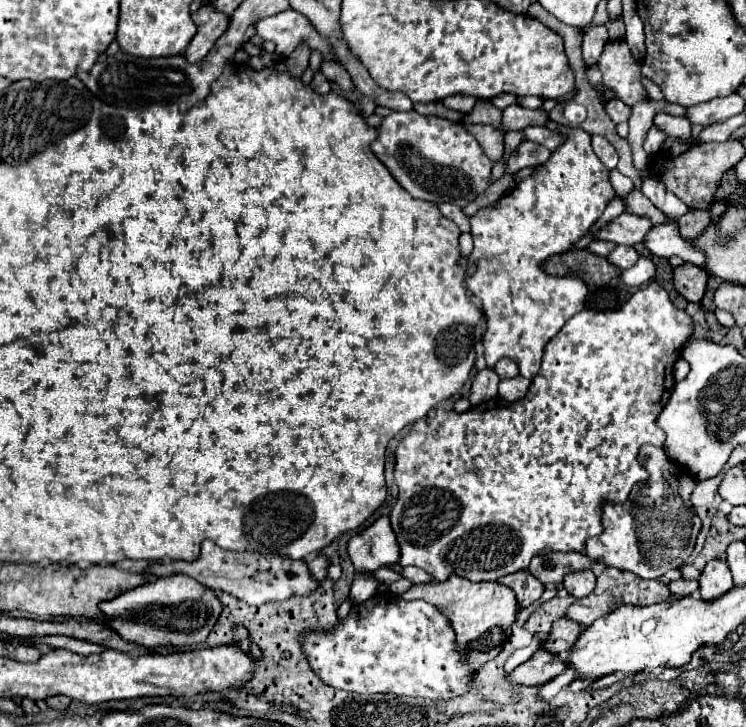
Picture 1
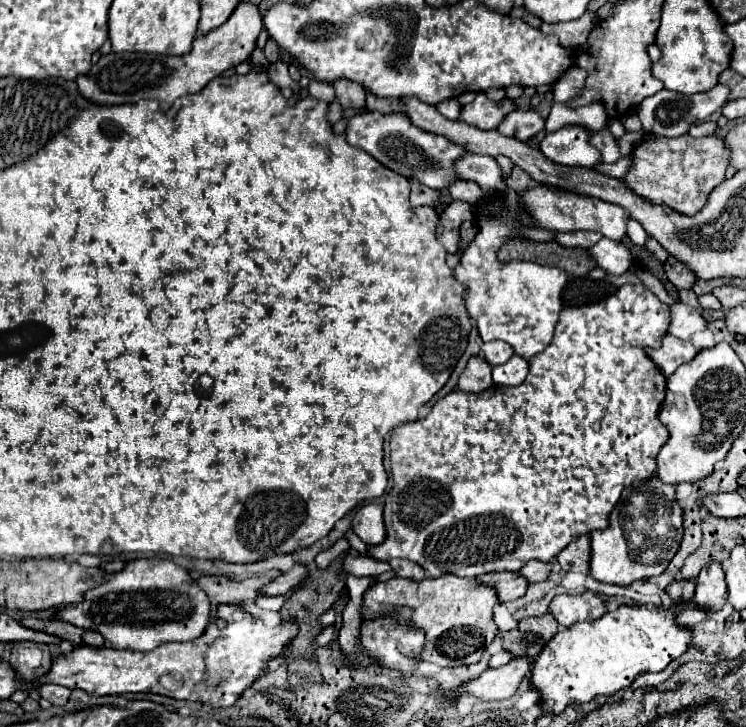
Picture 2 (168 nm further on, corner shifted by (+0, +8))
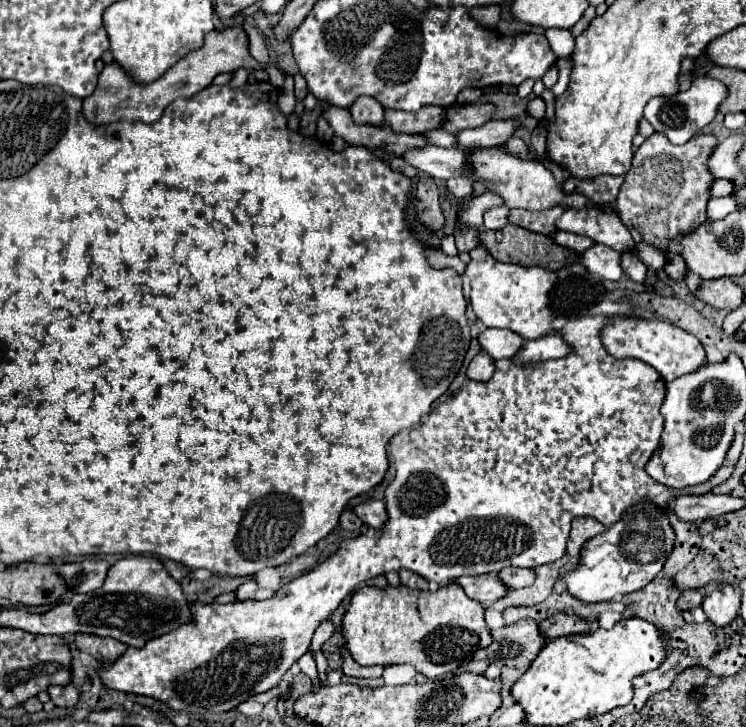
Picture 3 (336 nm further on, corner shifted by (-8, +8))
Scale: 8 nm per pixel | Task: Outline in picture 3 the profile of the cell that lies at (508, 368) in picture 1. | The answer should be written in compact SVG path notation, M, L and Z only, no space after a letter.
M485 329L479 335L479 343L495 361L511 359L523 347L523 339L509 329Z

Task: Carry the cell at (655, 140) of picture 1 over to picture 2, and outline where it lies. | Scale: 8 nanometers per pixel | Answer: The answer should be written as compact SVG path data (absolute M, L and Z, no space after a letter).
M717 83L713 89L703 91L703 93L695 93L695 95L683 95L677 91L669 91L669 89L661 89L655 95L649 95L641 101L641 105L637 107L637 115L643 123L645 133L655 133L661 137L681 137L689 131L691 125L695 125L697 121L705 121L711 113L719 111L729 97L729 89L721 83Z

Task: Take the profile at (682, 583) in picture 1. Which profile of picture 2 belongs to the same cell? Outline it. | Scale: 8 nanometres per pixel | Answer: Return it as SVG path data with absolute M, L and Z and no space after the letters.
M673 581L667 589L667 595L673 599L673 603L689 603L693 599L695 585L691 581Z

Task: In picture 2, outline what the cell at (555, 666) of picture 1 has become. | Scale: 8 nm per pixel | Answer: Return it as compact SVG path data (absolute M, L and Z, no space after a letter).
M527 657L521 659L513 659L511 663L497 667L497 669L487 669L483 671L479 677L461 683L459 687L445 691L443 693L443 701L441 705L449 705L459 701L459 697L463 695L471 695L477 701L501 701L501 699L509 699L515 695L519 683L523 677L527 677L531 671L531 663L527 661Z

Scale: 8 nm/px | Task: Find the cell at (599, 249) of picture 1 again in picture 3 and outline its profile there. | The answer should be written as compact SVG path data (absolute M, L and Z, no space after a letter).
M555 231L553 239L555 239L559 245L563 245L563 247L567 247L567 249L573 249L573 251L577 251L577 253L587 251L587 249L595 243L595 241L591 241L589 237L575 235L575 233L567 233L567 231Z

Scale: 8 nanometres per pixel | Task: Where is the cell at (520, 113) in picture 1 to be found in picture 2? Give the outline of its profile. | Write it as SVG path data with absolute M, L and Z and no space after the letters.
M477 93L475 101L461 107L461 121L475 125L479 129L495 129L499 121L515 109L513 101L489 101L485 93Z

